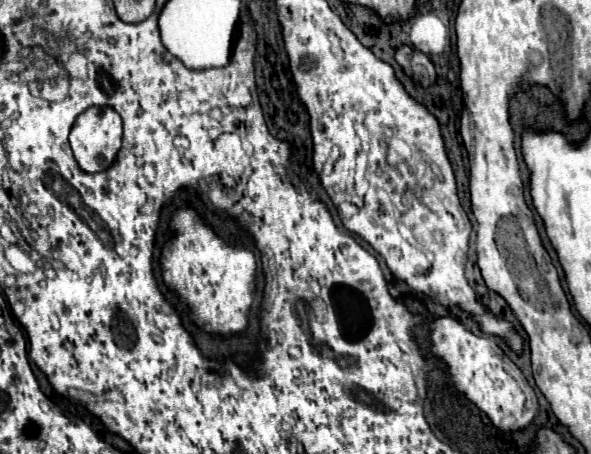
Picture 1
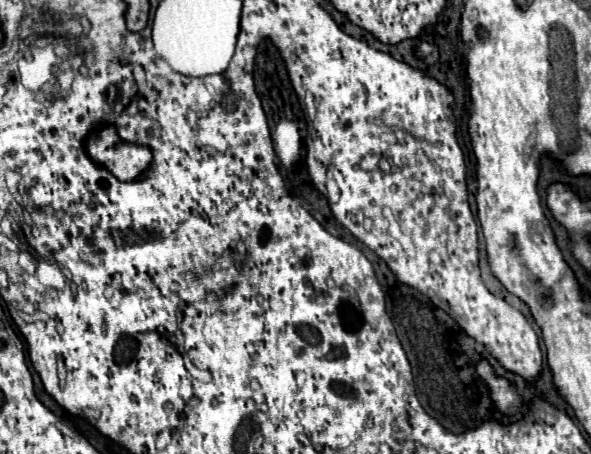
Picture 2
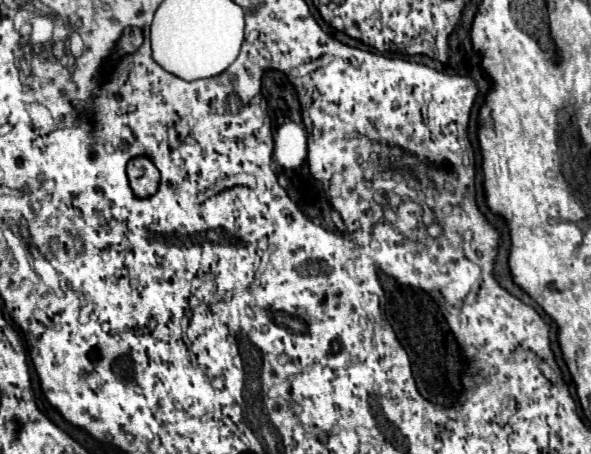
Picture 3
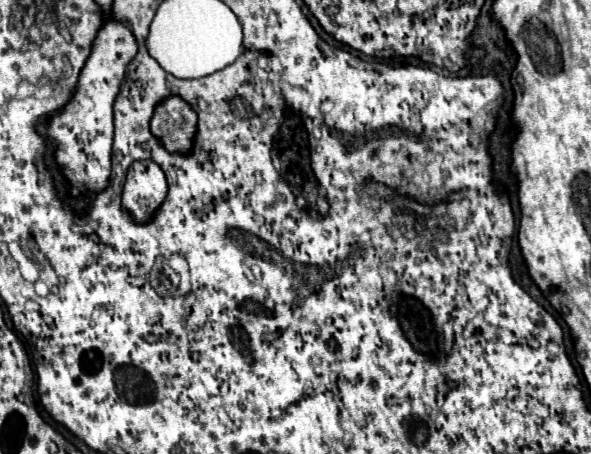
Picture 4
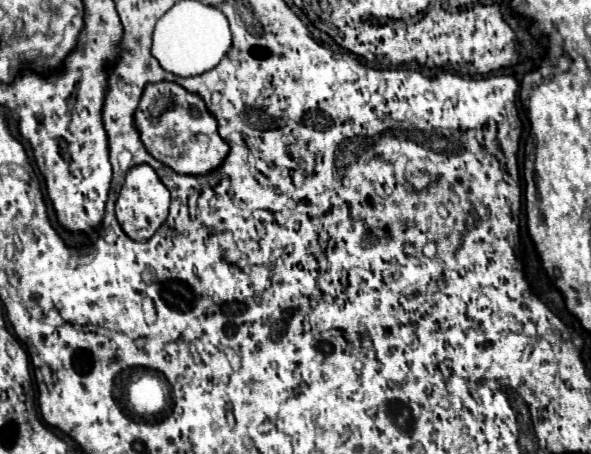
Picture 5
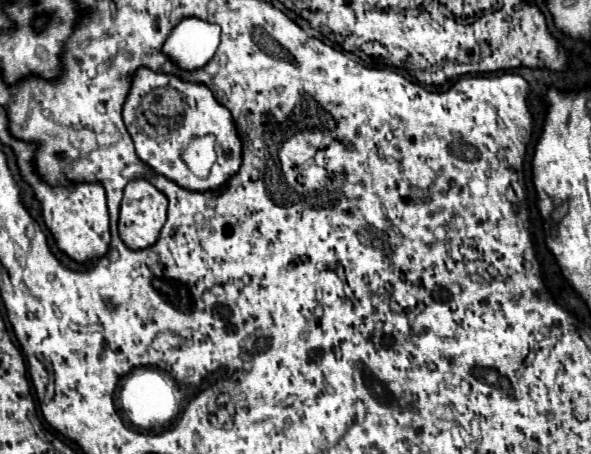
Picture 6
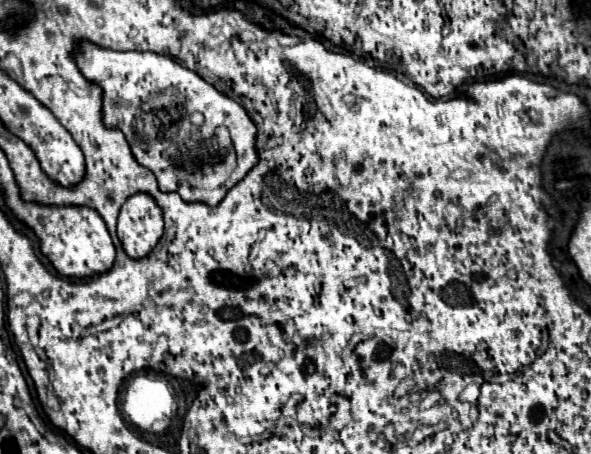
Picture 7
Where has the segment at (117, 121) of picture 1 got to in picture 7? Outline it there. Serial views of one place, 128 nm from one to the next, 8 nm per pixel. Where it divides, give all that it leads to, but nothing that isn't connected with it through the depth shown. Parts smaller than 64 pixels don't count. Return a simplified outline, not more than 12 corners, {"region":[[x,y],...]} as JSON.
{"region":[[146,192],[130,196],[118,238],[130,258],[164,234],[162,208]]}

